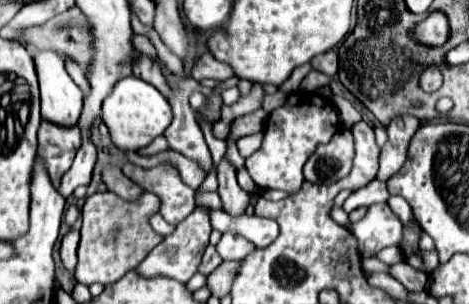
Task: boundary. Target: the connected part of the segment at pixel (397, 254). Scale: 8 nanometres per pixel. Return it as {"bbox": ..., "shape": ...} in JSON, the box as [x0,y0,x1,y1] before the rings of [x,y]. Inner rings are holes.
{"bbox":[378,246,404,264],"shape":[[[396,246],[384,248],[384,250],[378,254],[378,258],[380,258],[382,262],[386,262],[386,264],[396,264],[396,262],[402,262],[402,260],[404,260],[402,250],[400,250],[400,248],[396,248]]]}

